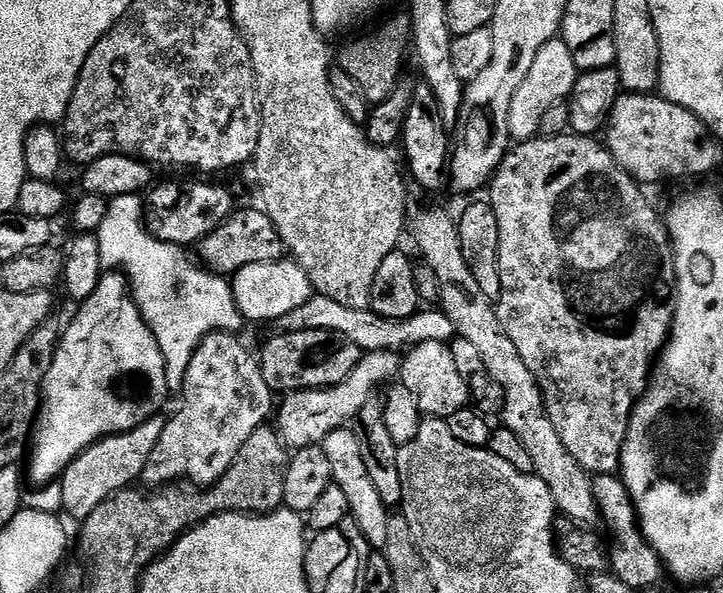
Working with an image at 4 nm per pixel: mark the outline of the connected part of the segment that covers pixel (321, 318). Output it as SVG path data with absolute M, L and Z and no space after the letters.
M313 294L305 304L298 306L296 310L290 310L290 314L283 316L282 324L290 332L305 328L306 330L334 330L338 334L346 334L346 338L350 338L350 342L357 344L361 353L391 351L431 340L448 344L457 335L458 329L447 311L439 311L417 310L411 316L403 318L380 316L377 312L373 312L371 307L342 306L342 302L334 302L334 298Z

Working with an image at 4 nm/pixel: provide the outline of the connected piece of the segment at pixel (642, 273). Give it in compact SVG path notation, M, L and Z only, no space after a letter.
M565 134L563 136L541 136L525 140L517 143L515 147L509 151L504 157L500 168L496 175L490 181L490 189L492 188L492 196L490 195L490 203L498 214L498 224L500 226L500 262L498 265L498 281L500 280L500 300L498 296L498 315L500 317L500 325L504 327L504 333L508 335L510 340L514 342L514 346L518 346L518 352L522 354L522 360L526 362L526 366L530 366L530 370L540 382L540 389L544 392L544 402L548 405L548 416L554 422L554 426L558 430L558 434L562 438L562 442L572 454L574 458L578 458L578 462L587 472L593 474L616 474L620 470L620 455L622 454L622 446L626 442L626 434L628 433L628 423L632 417L632 412L636 408L636 401L640 399L644 389L647 388L649 379L654 367L654 361L659 357L660 351L668 343L668 337L672 334L672 323L676 318L676 305L678 301L678 283L676 278L676 249L672 240L672 234L668 228L668 221L665 213L656 209L654 201L648 197L649 189L636 180L629 172L621 166L620 163L612 156L612 151L603 143L599 144L599 139L590 136L578 136L575 134Z

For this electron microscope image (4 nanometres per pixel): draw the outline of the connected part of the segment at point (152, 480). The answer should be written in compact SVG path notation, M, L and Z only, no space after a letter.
M214 331L198 346L194 358L190 362L190 370L186 372L182 395L184 401L180 409L165 423L162 438L158 438L158 446L154 446L154 454L150 454L150 462L146 466L142 477L148 486L170 484L177 480L191 480L193 484L207 486L218 482L226 470L238 458L238 450L246 446L250 434L254 430L265 427L268 415L273 415L272 396L274 390L266 382L264 372L260 368L259 359L248 353L246 345L240 341L241 337L235 332Z

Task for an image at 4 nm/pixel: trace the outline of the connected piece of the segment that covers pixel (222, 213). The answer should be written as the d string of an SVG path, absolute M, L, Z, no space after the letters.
M200 179L204 180L168 180L165 184L158 185L157 183L147 193L144 223L149 233L156 239L173 246L188 246L184 244L196 246L202 238L206 238L206 234L218 230L222 222L232 217L237 204L231 190L223 188L220 184L211 184L208 181L211 179Z

